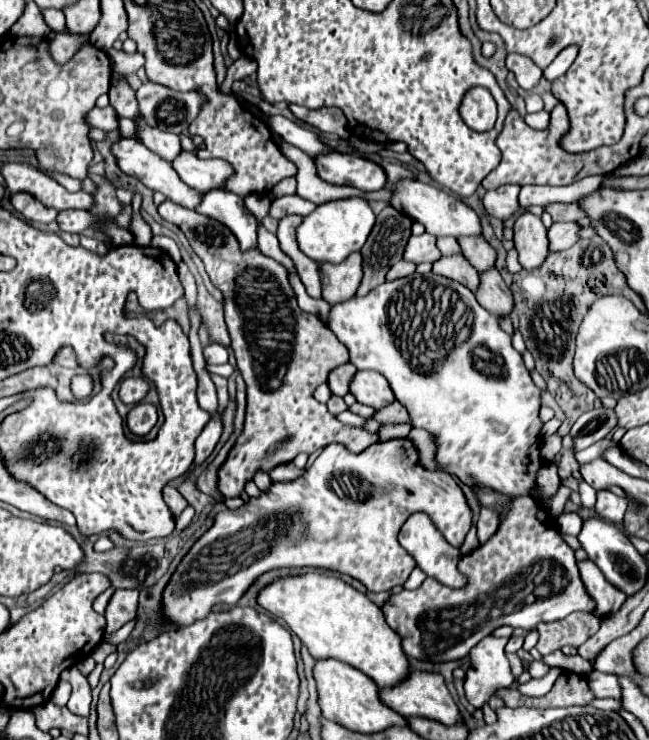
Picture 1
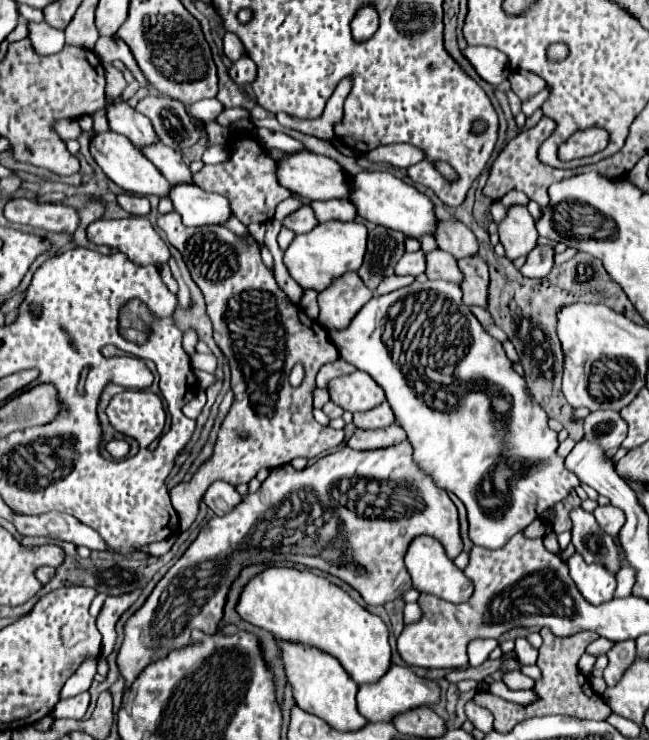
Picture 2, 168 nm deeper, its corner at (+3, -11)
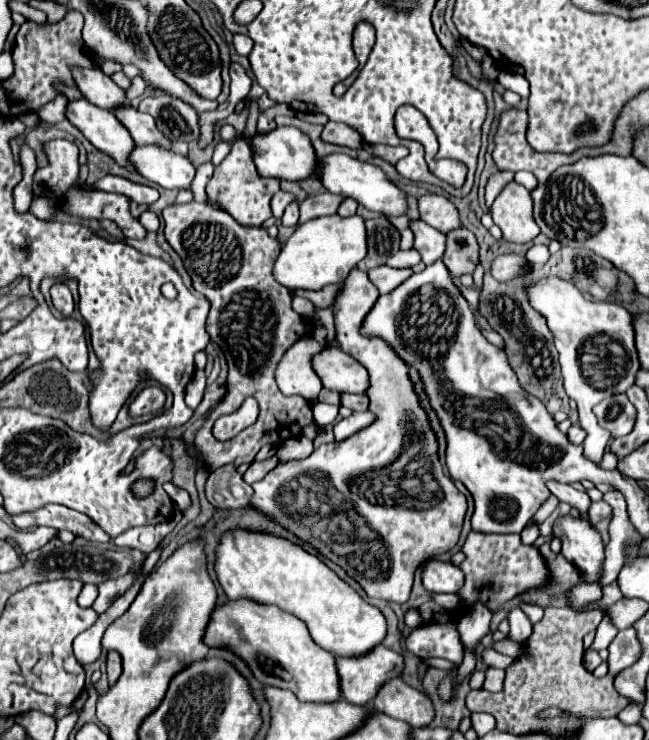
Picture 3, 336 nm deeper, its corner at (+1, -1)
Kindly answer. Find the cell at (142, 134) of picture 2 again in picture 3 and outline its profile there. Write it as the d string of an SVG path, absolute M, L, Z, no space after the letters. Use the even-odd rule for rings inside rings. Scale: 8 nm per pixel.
M74 68L74 78L76 78L76 86L78 90L96 106L104 108L104 110L116 110L128 104L126 92L116 86L100 68L96 70L82 70L82 68Z

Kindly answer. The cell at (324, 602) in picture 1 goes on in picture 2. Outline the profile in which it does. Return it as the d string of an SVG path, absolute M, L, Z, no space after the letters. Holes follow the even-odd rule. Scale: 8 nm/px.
M266 568L244 586L236 610L246 622L272 632L280 640L314 644L336 656L358 684L376 682L390 666L388 628L382 618L356 604L340 586L308 570Z

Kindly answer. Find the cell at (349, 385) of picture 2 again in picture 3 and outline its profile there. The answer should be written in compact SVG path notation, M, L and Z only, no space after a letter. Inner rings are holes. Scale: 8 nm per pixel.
M326 348L318 356L314 356L314 370L328 390L336 390L340 394L368 392L368 370L342 350Z

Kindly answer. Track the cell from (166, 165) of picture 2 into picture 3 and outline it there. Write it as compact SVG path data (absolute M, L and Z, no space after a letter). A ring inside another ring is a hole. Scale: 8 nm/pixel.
M128 104L128 110L116 110L116 116L132 134L136 146L158 146L170 150L172 142L156 128L156 122L150 114L142 114Z

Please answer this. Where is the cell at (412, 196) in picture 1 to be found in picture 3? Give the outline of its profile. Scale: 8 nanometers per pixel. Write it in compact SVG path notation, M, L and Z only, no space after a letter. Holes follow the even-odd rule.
M330 154L320 158L322 162L322 174L320 182L324 188L332 194L342 194L348 198L354 198L360 206L372 212L382 212L384 216L402 216L408 210L408 196L404 190L400 190L380 166L374 166L370 162L360 162L358 158L350 158L346 154Z

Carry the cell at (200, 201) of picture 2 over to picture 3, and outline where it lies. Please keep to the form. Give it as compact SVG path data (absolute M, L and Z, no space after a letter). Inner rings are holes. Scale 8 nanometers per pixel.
M136 146L132 152L132 164L144 178L156 182L162 188L188 190L194 180L194 166L188 162L188 158L172 150Z

